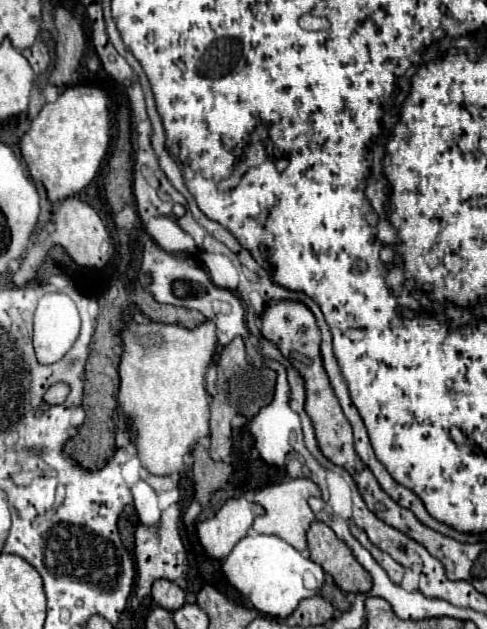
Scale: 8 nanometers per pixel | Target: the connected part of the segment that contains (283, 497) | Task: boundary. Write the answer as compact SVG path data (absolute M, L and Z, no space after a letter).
M296 478L296 480L286 480L282 484L272 484L259 489L255 496L254 502L264 508L262 516L254 518L254 532L258 534L274 534L288 544L292 544L296 550L304 552L306 550L306 532L310 524L314 522L314 512L308 506L308 498L320 494L320 488L308 480L308 478Z

